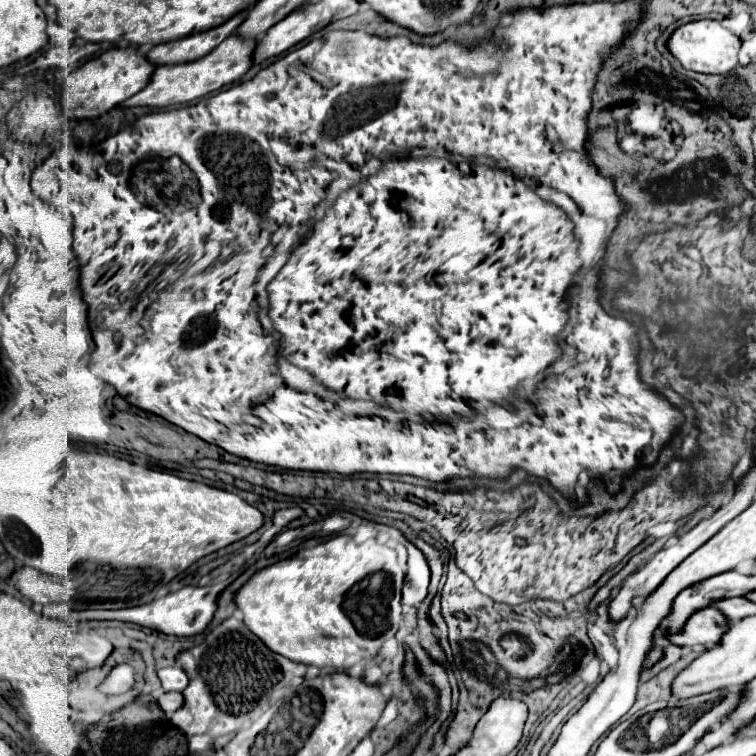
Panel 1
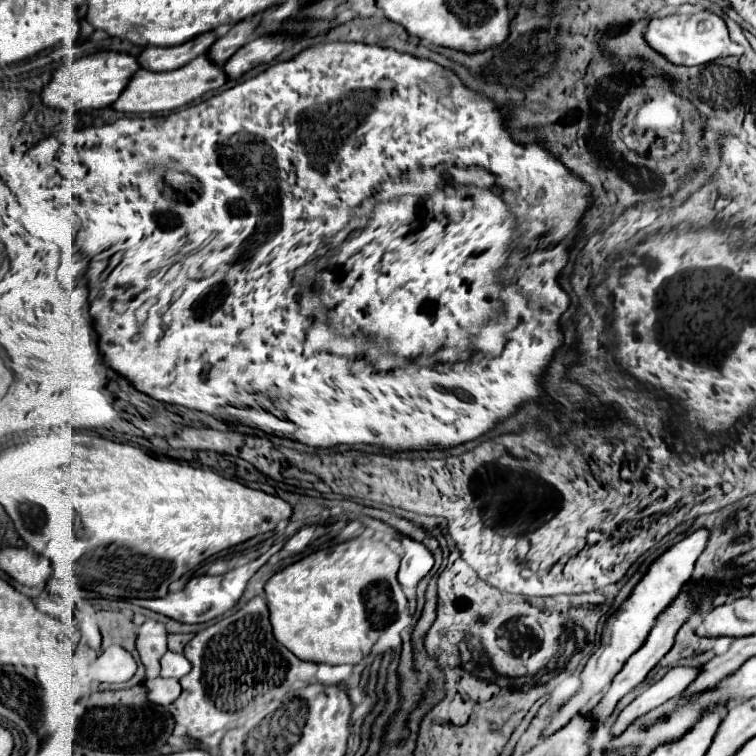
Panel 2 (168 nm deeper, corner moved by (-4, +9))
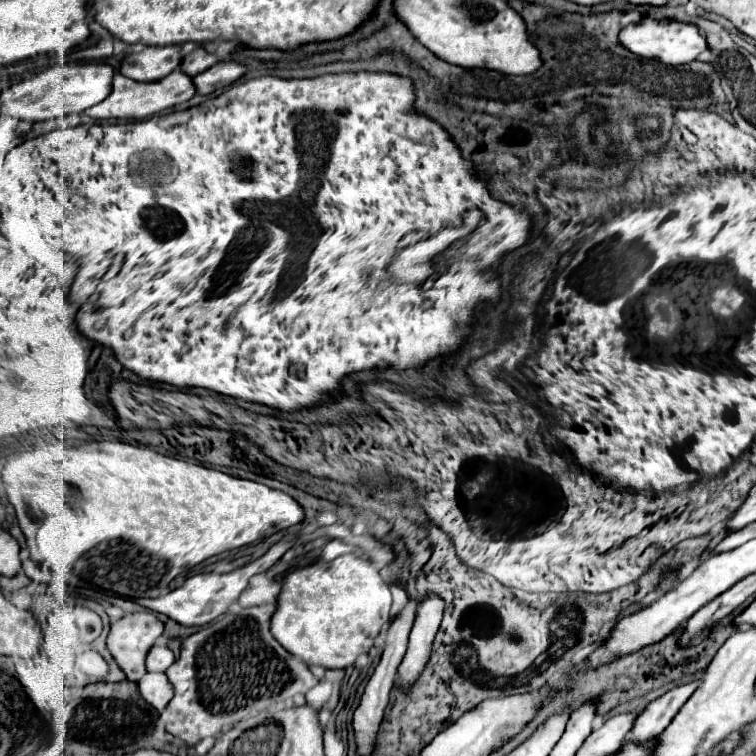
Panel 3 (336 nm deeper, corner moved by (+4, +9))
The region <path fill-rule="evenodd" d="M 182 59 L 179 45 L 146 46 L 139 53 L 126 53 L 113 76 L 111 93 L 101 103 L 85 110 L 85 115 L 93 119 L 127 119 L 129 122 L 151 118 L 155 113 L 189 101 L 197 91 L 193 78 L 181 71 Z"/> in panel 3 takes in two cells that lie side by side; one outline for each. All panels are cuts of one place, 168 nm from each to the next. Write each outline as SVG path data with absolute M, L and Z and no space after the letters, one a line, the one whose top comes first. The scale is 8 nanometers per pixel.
M179 45L146 46L139 53L126 53L118 72L135 81L157 81L180 68L182 59Z
M181 68L171 71L163 79L147 82L131 80L130 77L125 77L122 73L116 72L113 76L109 96L101 103L85 110L85 115L93 117L93 119L127 119L127 122L143 120L151 118L155 113L165 112L165 109L171 109L179 103L189 101L196 94L193 78L181 71Z

